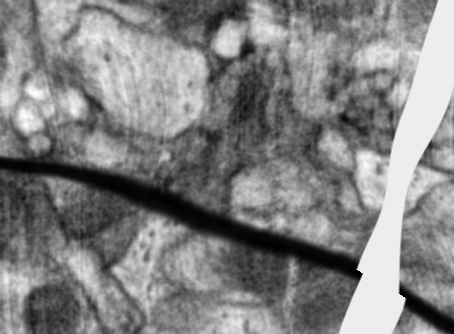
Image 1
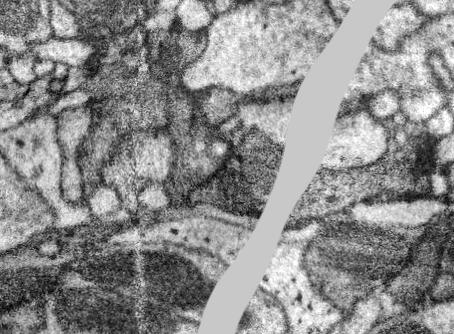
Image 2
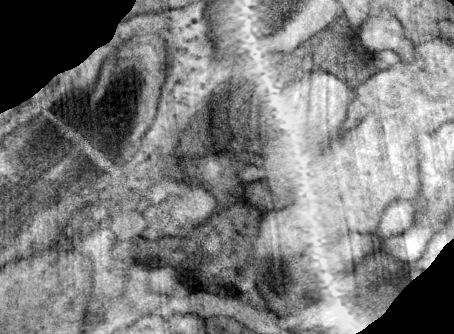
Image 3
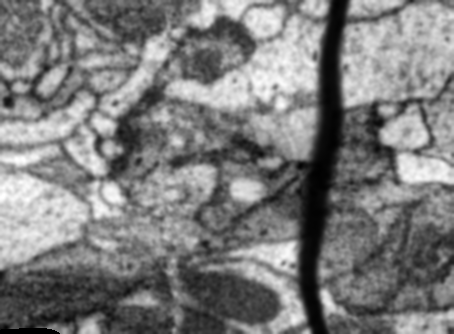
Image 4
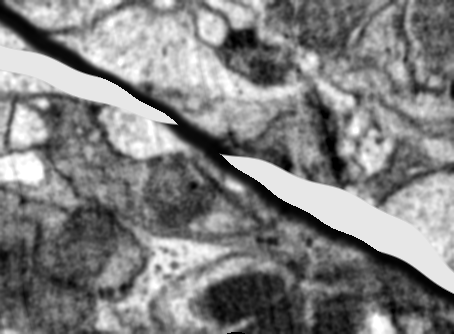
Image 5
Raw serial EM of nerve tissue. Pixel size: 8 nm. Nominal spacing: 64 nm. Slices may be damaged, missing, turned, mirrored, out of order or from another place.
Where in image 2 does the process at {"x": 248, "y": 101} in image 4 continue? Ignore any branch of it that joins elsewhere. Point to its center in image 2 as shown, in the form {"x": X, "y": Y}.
{"x": 256, "y": 45}

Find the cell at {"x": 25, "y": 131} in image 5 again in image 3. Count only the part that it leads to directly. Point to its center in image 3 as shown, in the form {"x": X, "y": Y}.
{"x": 383, "y": 31}

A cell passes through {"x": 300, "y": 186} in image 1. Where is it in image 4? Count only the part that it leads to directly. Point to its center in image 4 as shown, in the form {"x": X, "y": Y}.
{"x": 183, "y": 187}

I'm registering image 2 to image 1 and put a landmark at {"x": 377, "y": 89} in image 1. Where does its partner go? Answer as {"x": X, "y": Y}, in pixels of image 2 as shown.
{"x": 49, "y": 74}

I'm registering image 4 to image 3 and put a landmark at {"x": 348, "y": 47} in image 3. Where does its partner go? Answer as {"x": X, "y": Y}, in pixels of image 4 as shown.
{"x": 357, "y": 146}

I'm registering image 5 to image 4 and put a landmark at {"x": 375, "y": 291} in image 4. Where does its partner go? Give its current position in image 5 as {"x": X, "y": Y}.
{"x": 51, "y": 305}

